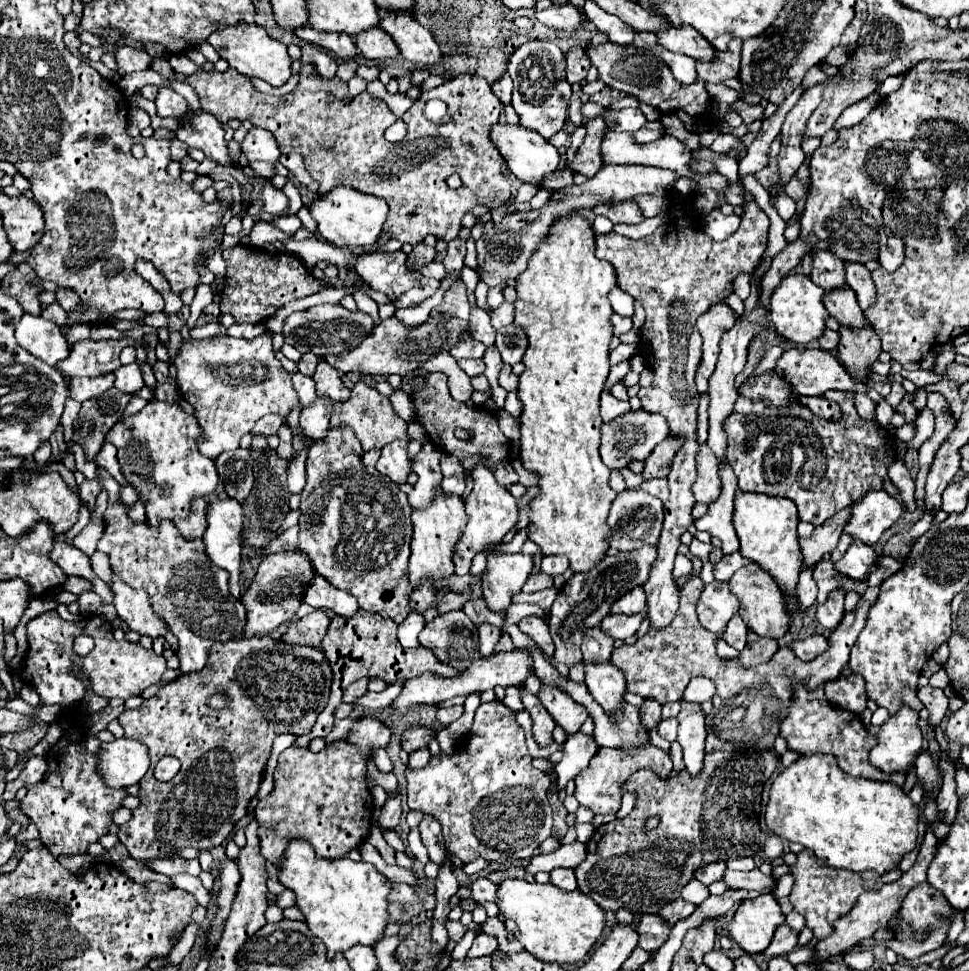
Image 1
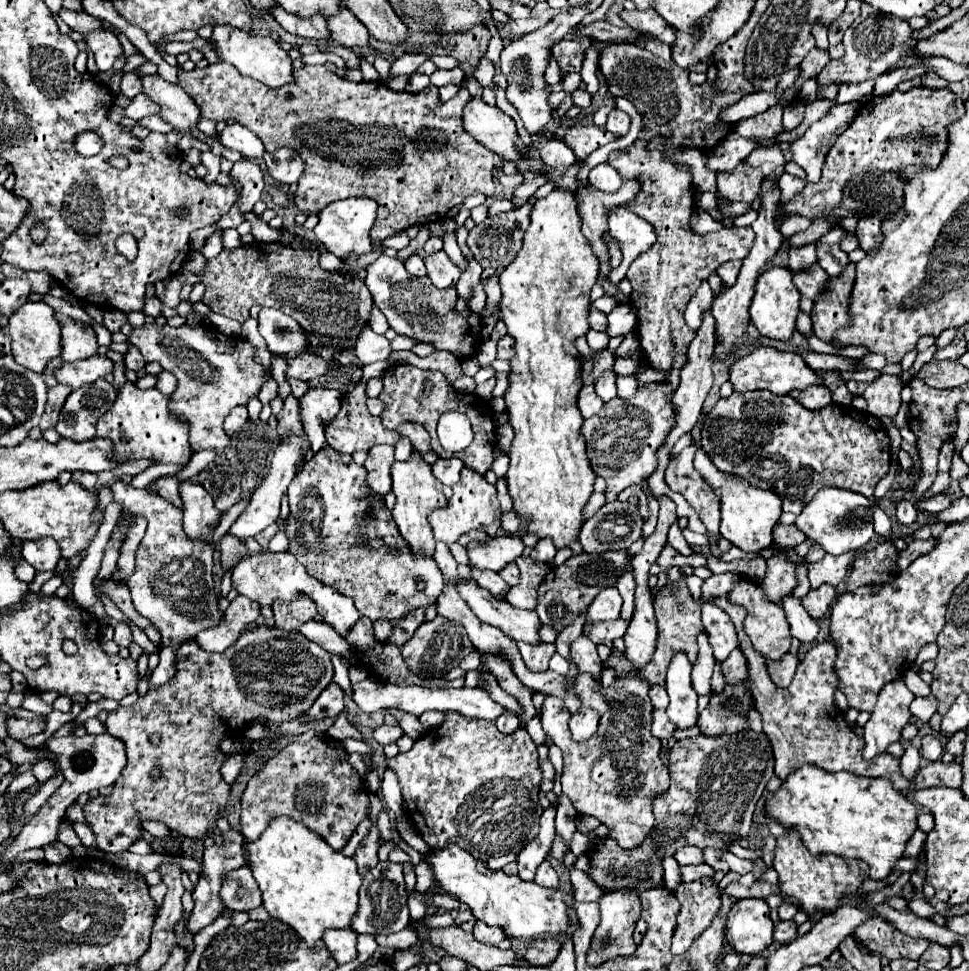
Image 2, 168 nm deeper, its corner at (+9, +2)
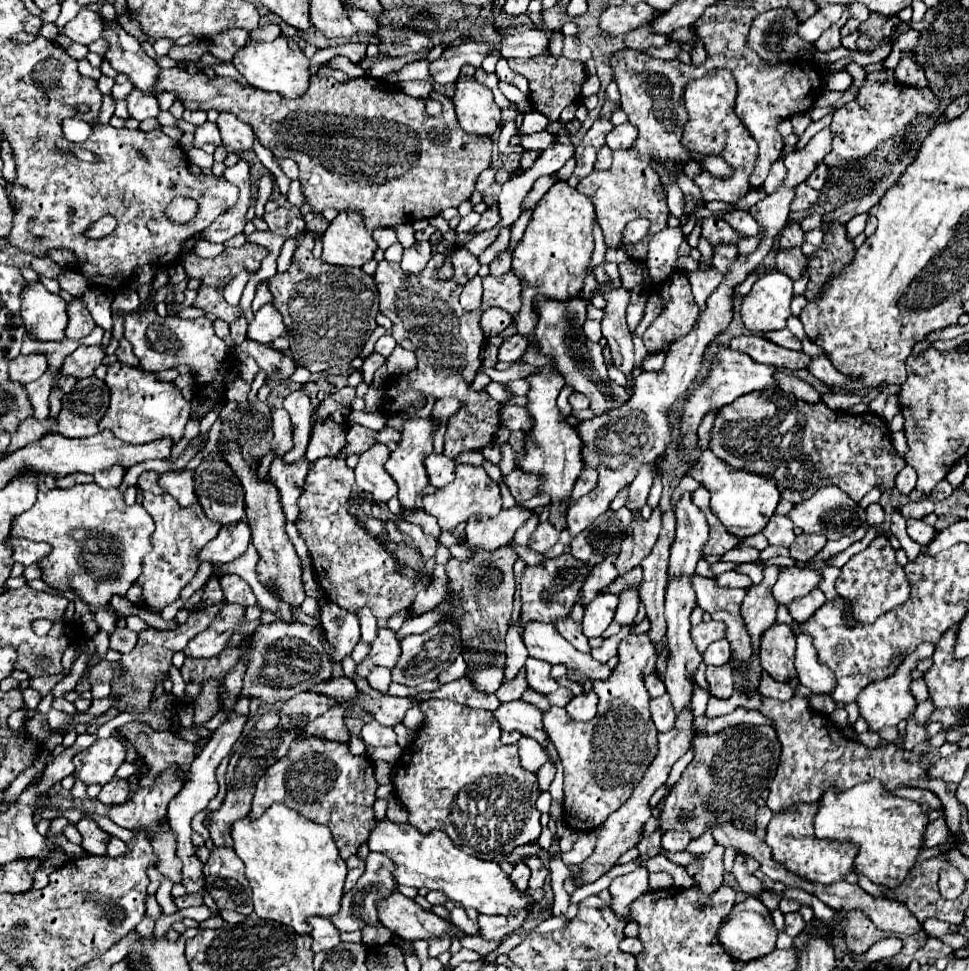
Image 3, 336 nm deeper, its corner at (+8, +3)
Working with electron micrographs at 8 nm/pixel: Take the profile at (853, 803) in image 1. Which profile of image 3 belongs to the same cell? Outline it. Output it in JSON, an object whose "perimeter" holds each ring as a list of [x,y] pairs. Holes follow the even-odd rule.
{"perimeter":[[[880,780],[856,784],[850,790],[836,792],[828,788],[814,816],[814,830],[818,838],[848,840],[862,846],[862,874],[874,884],[896,888],[904,882],[922,848],[922,836],[928,824],[928,814],[920,804],[890,794]]]}

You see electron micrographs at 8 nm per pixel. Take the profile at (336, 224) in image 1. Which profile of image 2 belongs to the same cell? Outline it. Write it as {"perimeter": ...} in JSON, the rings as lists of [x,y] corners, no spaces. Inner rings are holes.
{"perimeter":[[[343,199],[337,203],[327,205],[321,213],[319,213],[319,223],[313,229],[315,237],[319,243],[323,243],[323,247],[331,253],[335,253],[339,259],[347,259],[347,257],[359,257],[363,253],[369,253],[371,247],[371,227],[375,221],[375,211],[377,211],[377,203],[371,199]]]}

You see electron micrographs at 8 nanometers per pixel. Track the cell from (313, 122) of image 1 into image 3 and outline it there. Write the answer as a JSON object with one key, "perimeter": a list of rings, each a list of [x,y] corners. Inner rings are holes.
{"perimeter":[[[170,68],[162,70],[162,86],[158,86],[158,92],[162,90],[174,92],[188,110],[230,112],[250,124],[260,144],[272,150],[274,156],[284,156],[298,162],[302,194],[312,206],[312,212],[322,214],[328,208],[338,212],[360,210],[364,212],[364,222],[370,232],[376,228],[394,228],[422,218],[432,218],[450,206],[458,208],[464,200],[470,200],[480,172],[490,166],[490,138],[466,134],[458,126],[454,102],[440,92],[430,92],[430,98],[442,104],[442,114],[432,118],[424,110],[424,98],[412,98],[400,88],[396,90],[386,80],[376,80],[370,76],[336,82],[314,74],[310,76],[310,88],[306,94],[288,100],[278,92],[264,92],[250,84],[244,86],[230,76],[208,78],[202,70],[188,74],[182,68]]]}

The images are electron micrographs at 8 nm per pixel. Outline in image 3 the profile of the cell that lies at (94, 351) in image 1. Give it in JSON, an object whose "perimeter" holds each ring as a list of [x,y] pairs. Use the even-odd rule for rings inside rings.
{"perimeter":[[[74,300],[68,304],[68,328],[66,328],[66,336],[70,340],[80,340],[86,338],[92,330],[94,330],[94,320],[90,316],[90,312],[86,310],[86,306],[82,304],[82,300]]]}

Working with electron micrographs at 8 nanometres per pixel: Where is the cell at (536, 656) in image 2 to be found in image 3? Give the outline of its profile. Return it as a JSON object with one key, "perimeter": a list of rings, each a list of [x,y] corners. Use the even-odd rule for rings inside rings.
{"perimeter":[[[528,656],[526,664],[526,678],[528,678],[528,686],[540,694],[550,694],[558,688],[558,682],[552,678],[550,670],[552,670],[552,664],[550,662],[542,662],[538,658],[532,658]]]}

